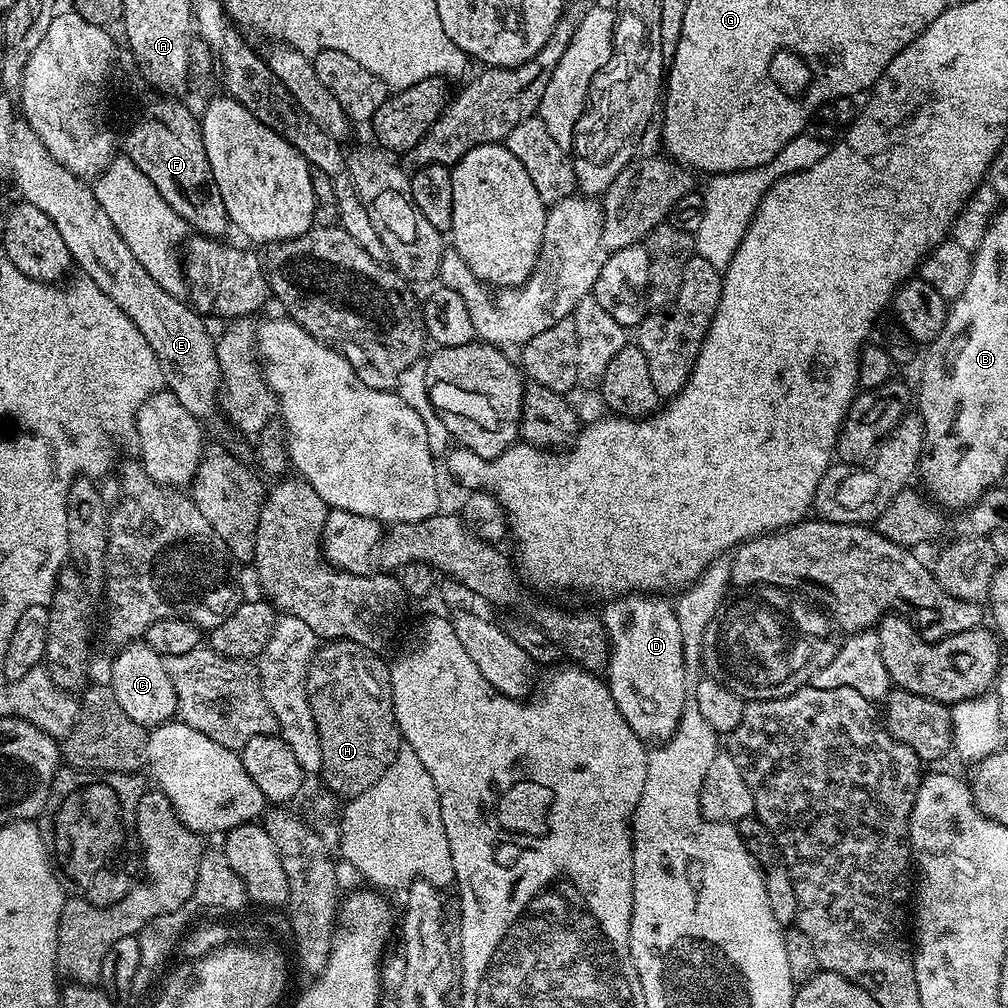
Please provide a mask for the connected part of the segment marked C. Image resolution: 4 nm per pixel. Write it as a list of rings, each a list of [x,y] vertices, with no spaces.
[[[142,642],[123,645],[117,652],[120,653],[117,654],[116,661],[112,664],[110,687],[114,690],[114,698],[118,698],[118,706],[122,706],[122,710],[126,710],[127,716],[134,718],[134,722],[138,722],[143,728],[149,730],[171,721],[176,716],[176,695],[174,682],[170,682],[170,674],[166,674],[164,657],[154,654],[154,650],[150,650],[150,646]]]

